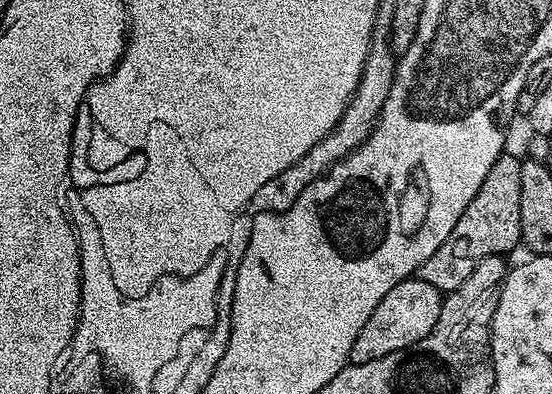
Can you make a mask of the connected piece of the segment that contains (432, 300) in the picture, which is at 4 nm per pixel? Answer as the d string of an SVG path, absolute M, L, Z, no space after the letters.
M411 276L406 278L368 316L368 324L360 328L360 336L356 336L356 344L352 344L350 362L368 364L368 360L380 360L380 356L388 356L392 352L409 350L417 347L436 328L436 320L440 320L443 291L432 288L423 278Z

